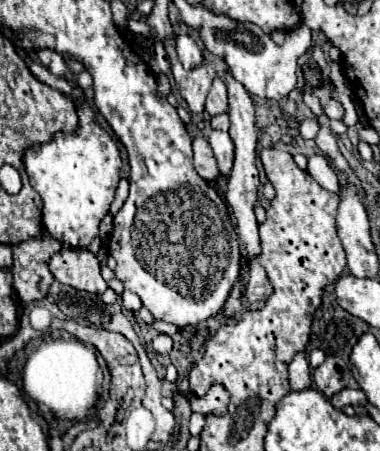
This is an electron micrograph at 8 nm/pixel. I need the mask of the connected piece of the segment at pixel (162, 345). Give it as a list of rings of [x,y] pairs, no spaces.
[[[164,333],[156,335],[156,337],[152,339],[152,349],[154,349],[154,353],[158,353],[158,355],[168,355],[168,353],[172,351],[172,337],[168,337],[168,335],[164,335]]]

